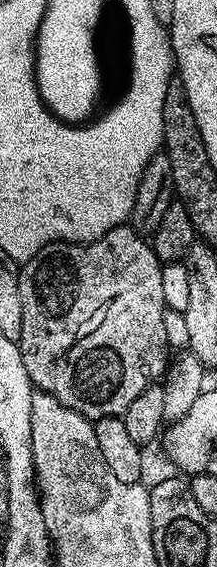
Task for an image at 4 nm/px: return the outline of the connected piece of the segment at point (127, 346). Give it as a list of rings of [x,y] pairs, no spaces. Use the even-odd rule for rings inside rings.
[[[124,223],[113,227],[96,241],[53,241],[45,248],[34,253],[28,261],[22,262],[19,270],[19,286],[21,287],[21,339],[17,342],[21,351],[21,359],[25,363],[25,371],[29,375],[32,386],[40,393],[53,395],[65,407],[80,413],[88,419],[101,417],[122,417],[123,413],[145,391],[145,387],[156,384],[169,368],[169,346],[165,335],[165,315],[163,296],[161,295],[161,271],[163,265],[150,240],[144,234],[132,229]]]

